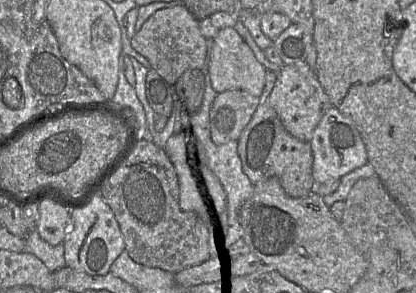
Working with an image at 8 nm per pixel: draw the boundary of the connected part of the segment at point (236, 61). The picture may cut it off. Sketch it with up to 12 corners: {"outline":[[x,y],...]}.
{"outline":[[233,27],[206,43],[213,90],[259,99],[266,69]]}

